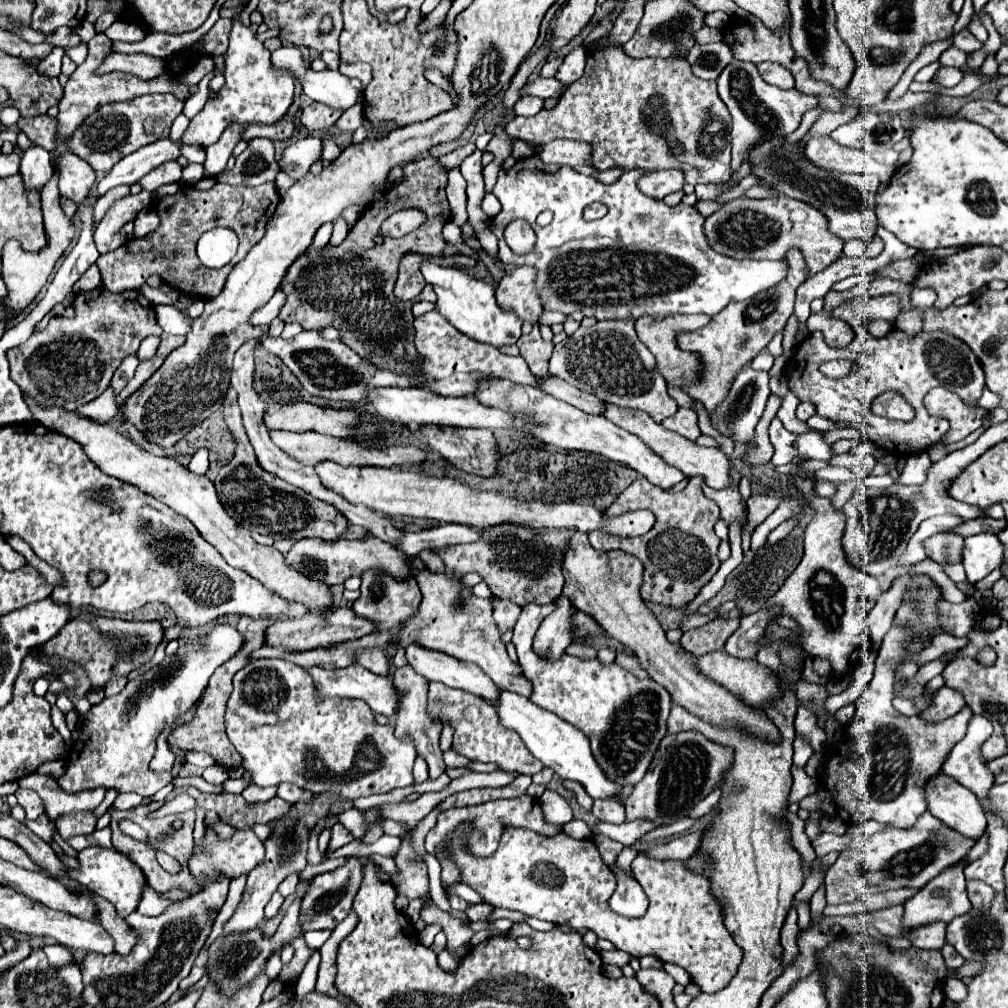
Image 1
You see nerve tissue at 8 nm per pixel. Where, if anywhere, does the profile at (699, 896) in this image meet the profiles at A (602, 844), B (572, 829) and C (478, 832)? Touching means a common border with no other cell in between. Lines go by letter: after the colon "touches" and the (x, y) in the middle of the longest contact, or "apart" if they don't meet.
A: touches (600, 854)
B: touches (574, 837)
C: touches (501, 838)

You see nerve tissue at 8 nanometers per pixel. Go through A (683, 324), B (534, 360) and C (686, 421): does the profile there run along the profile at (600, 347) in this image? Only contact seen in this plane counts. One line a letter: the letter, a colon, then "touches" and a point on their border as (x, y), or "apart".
A: touches (650, 352)
B: touches (549, 359)
C: touches (670, 416)

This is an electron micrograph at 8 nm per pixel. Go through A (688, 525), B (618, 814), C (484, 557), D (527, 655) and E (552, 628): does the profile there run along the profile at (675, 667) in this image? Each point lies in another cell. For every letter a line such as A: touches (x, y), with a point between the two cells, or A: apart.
A: touches (628, 554)
B: apart
C: touches (561, 563)
D: touches (664, 688)
E: touches (570, 600)

